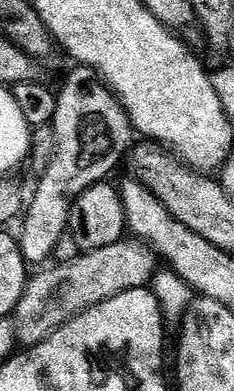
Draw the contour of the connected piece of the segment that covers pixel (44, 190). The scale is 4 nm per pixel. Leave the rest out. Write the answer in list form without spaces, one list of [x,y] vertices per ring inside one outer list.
[[[80,65],[72,69],[74,71],[57,91],[57,108],[51,124],[55,133],[55,157],[51,157],[48,169],[40,172],[37,192],[34,195],[32,192],[23,215],[25,232],[19,235],[19,242],[29,265],[45,265],[53,259],[59,237],[68,232],[75,201],[84,191],[91,189],[91,185],[106,182],[120,163],[122,166],[135,143],[129,115],[97,70]]]

